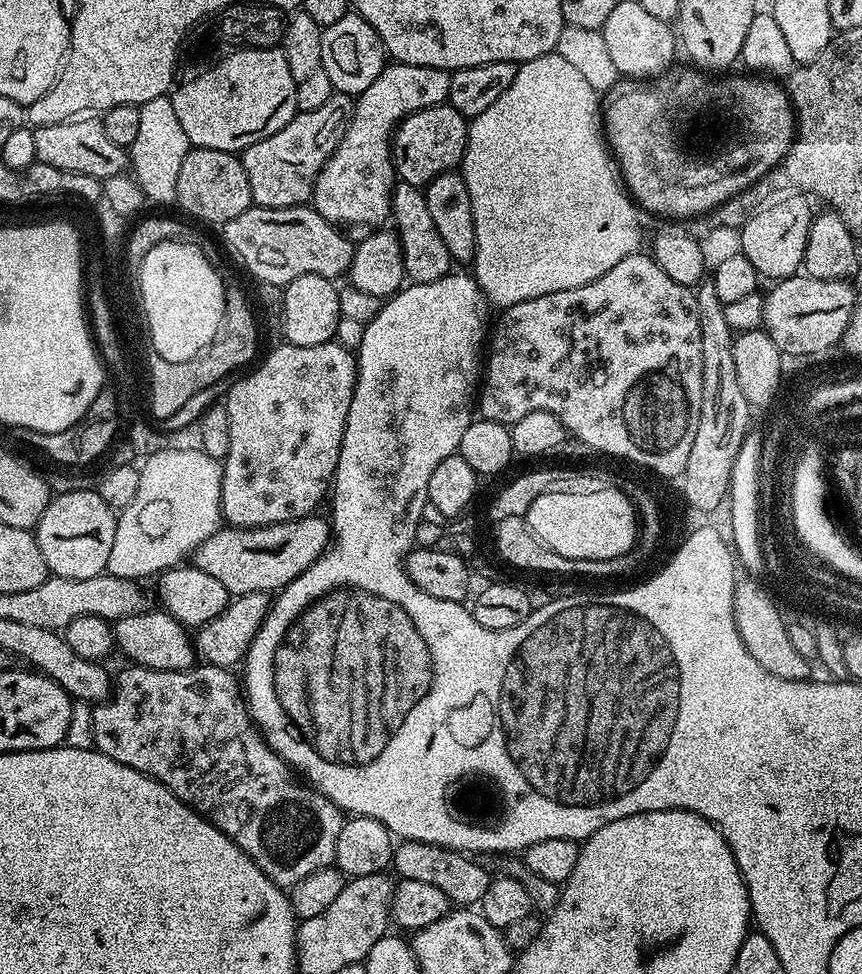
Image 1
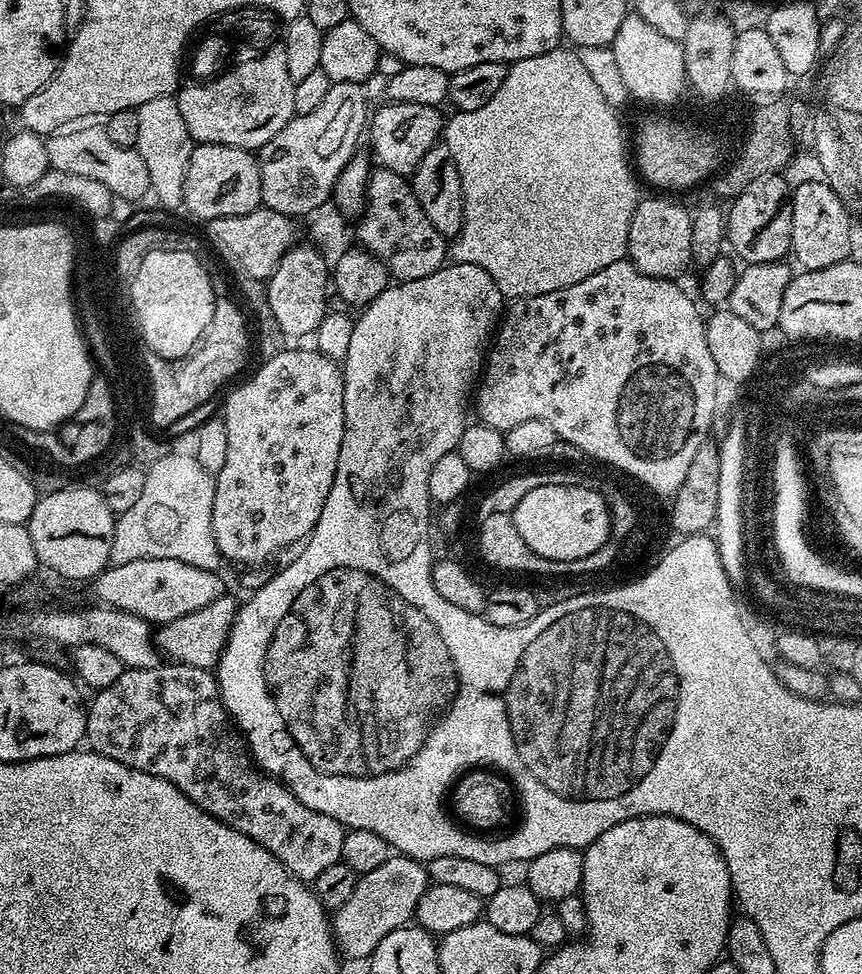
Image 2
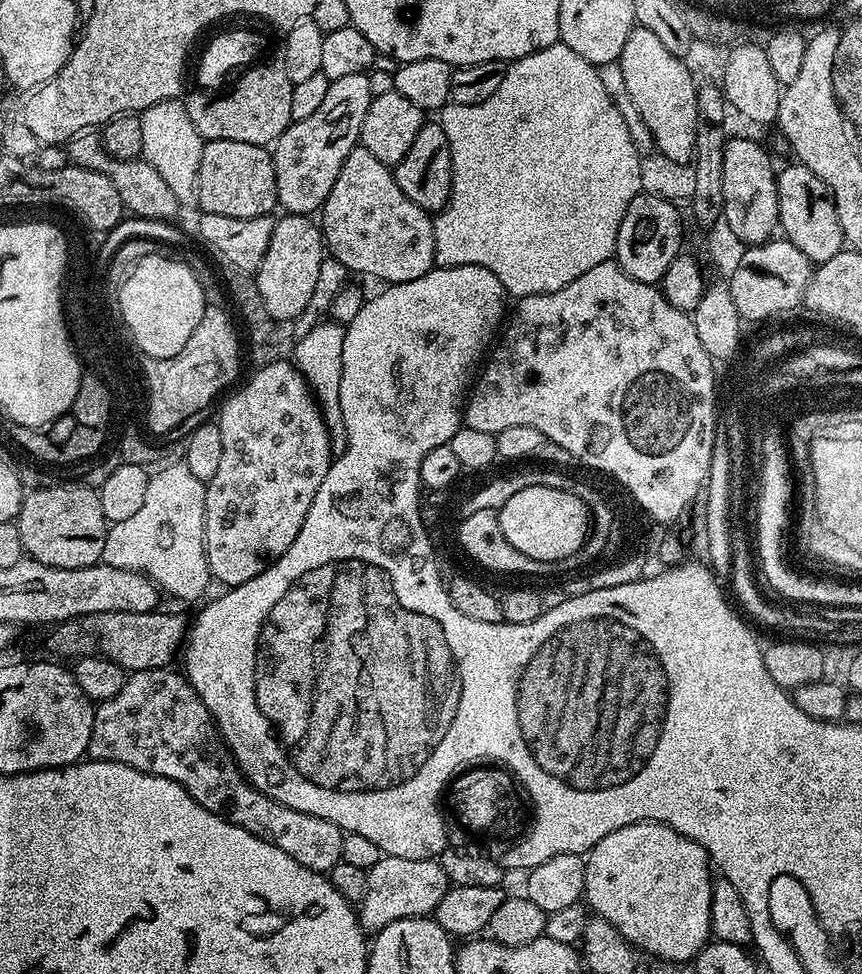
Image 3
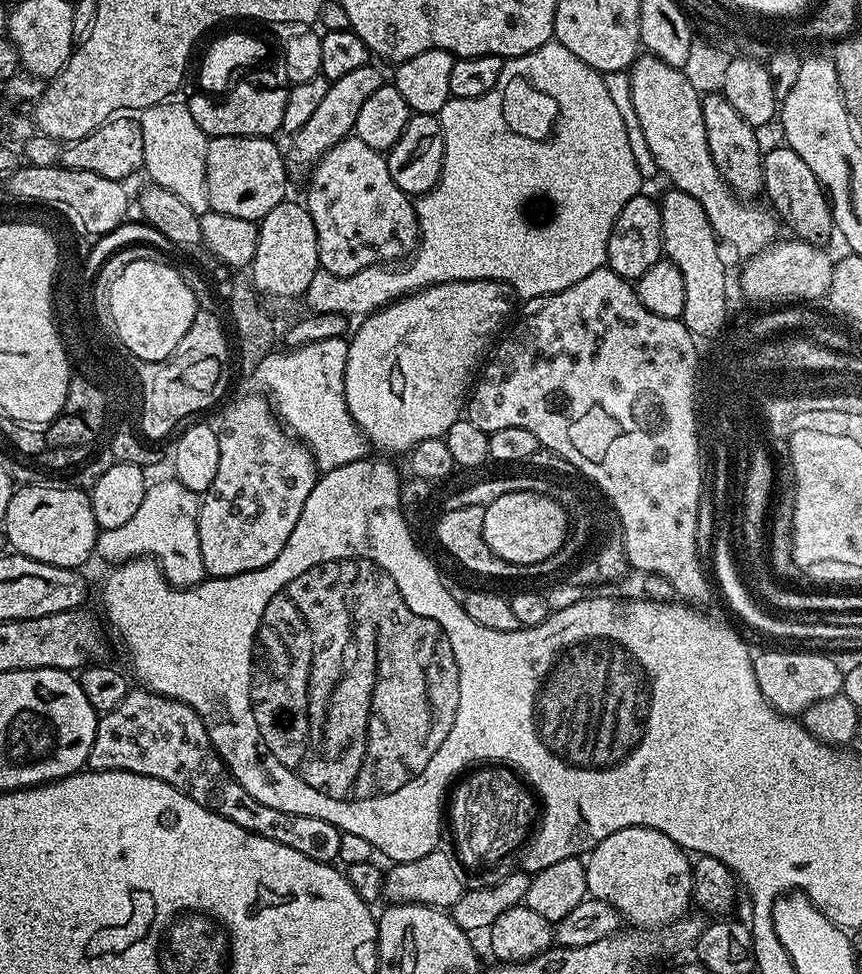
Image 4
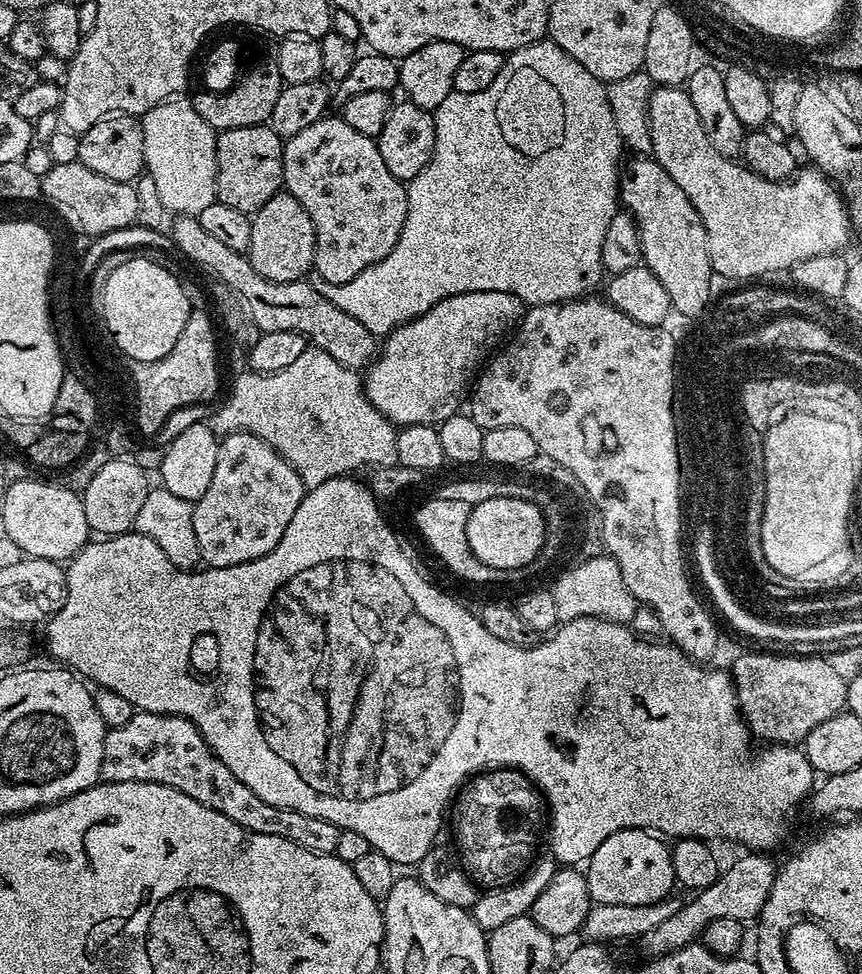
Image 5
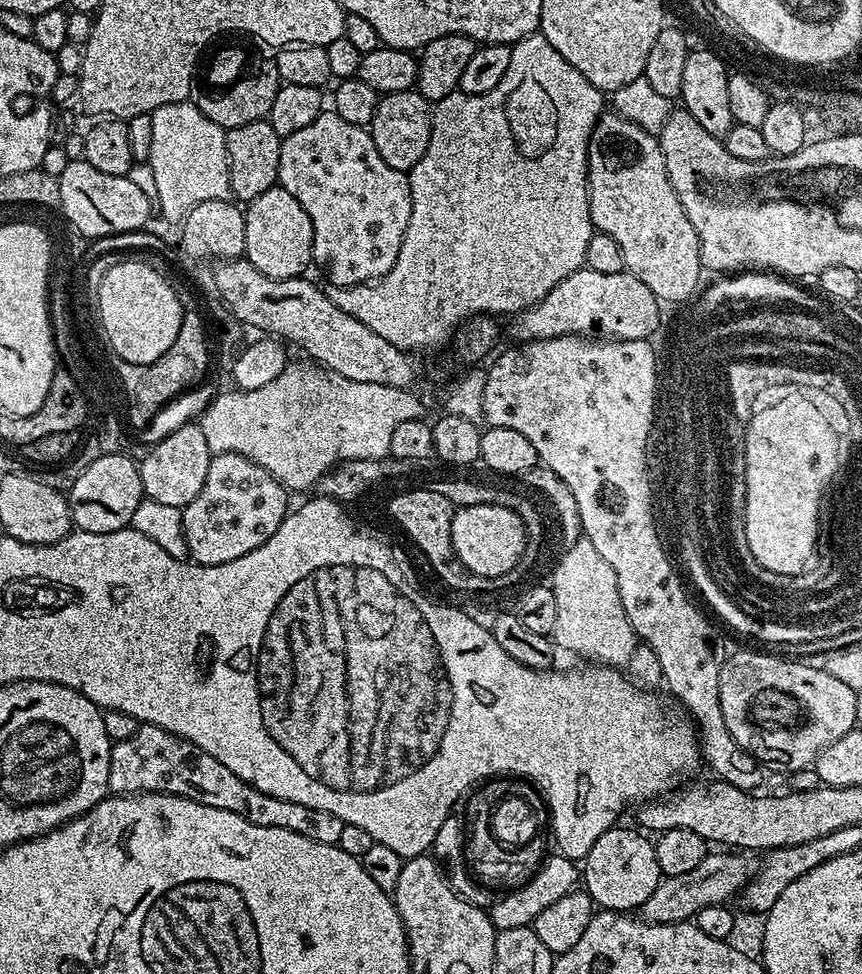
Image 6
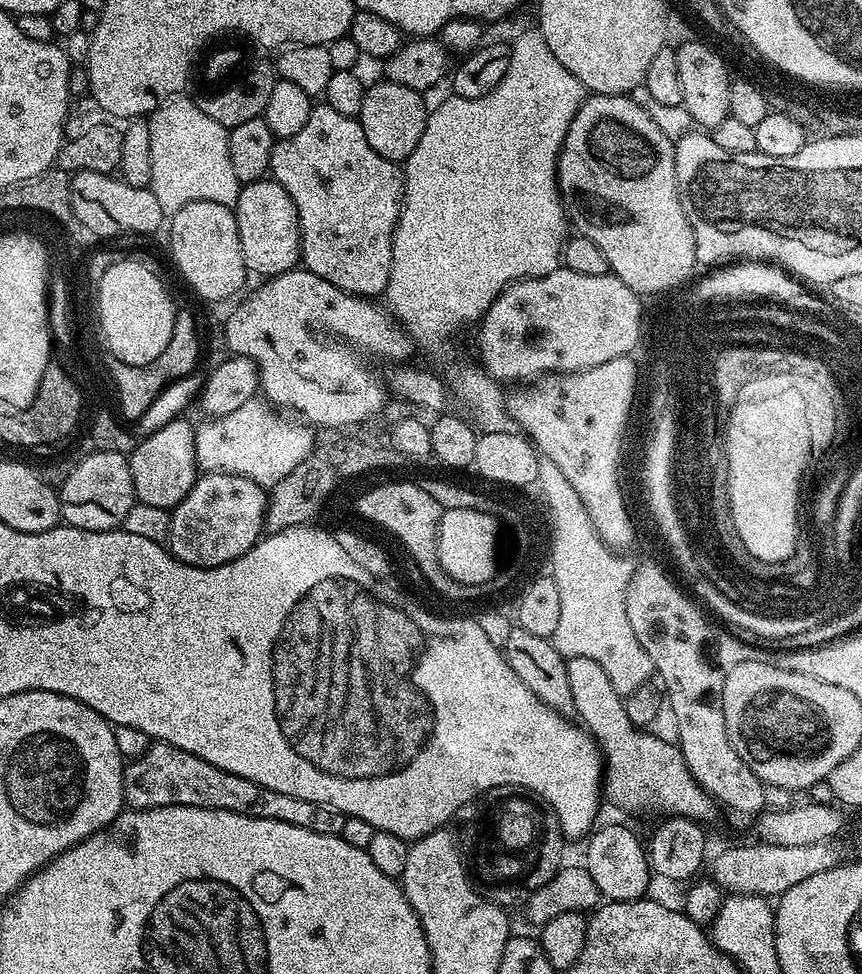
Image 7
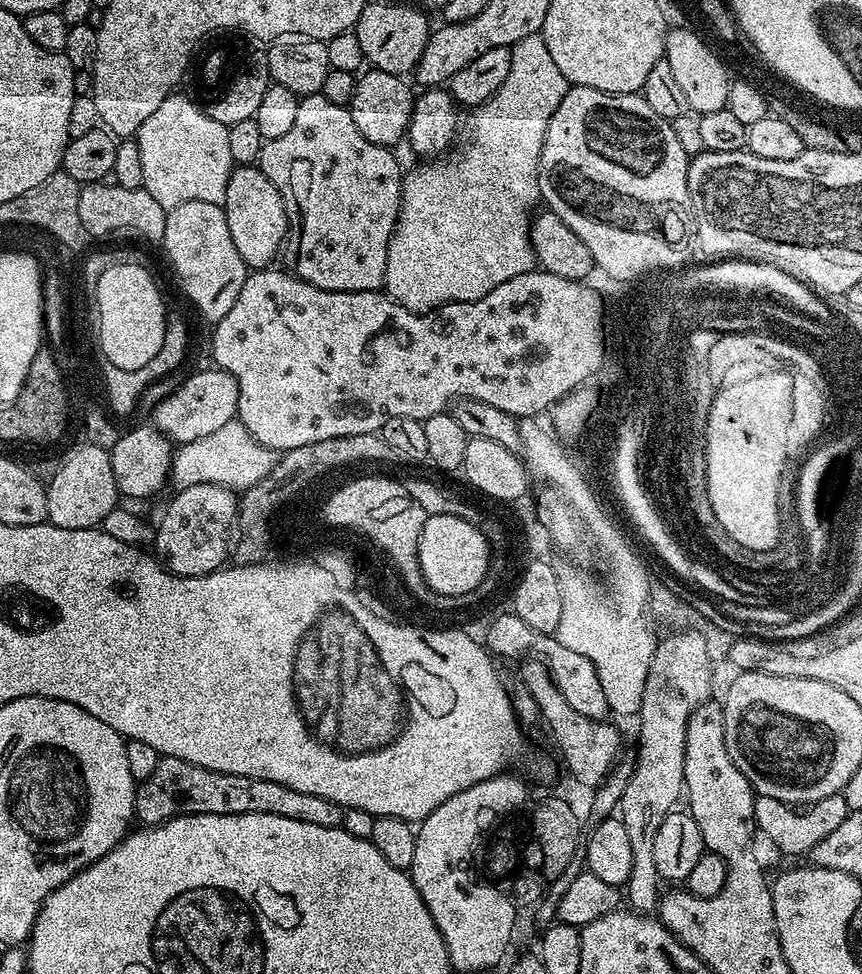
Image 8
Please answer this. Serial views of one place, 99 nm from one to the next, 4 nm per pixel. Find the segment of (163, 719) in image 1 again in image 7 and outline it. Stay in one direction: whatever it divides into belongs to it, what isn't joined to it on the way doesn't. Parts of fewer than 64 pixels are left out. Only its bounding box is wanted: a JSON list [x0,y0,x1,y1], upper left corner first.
[122,742,345,836]

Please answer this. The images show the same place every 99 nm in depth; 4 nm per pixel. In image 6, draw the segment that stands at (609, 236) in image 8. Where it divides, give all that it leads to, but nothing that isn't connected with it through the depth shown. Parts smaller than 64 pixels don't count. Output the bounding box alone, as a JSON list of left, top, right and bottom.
[588,110,702,302]

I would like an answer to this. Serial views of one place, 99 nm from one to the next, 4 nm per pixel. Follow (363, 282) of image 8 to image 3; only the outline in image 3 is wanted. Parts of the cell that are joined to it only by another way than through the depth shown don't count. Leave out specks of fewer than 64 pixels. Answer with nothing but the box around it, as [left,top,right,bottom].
[322,146,436,285]

